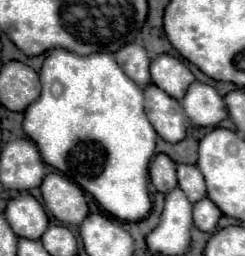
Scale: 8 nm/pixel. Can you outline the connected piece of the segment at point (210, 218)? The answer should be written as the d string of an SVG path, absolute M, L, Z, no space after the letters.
M202 198L194 204L194 224L204 232L212 232L220 216L220 208L210 198Z

